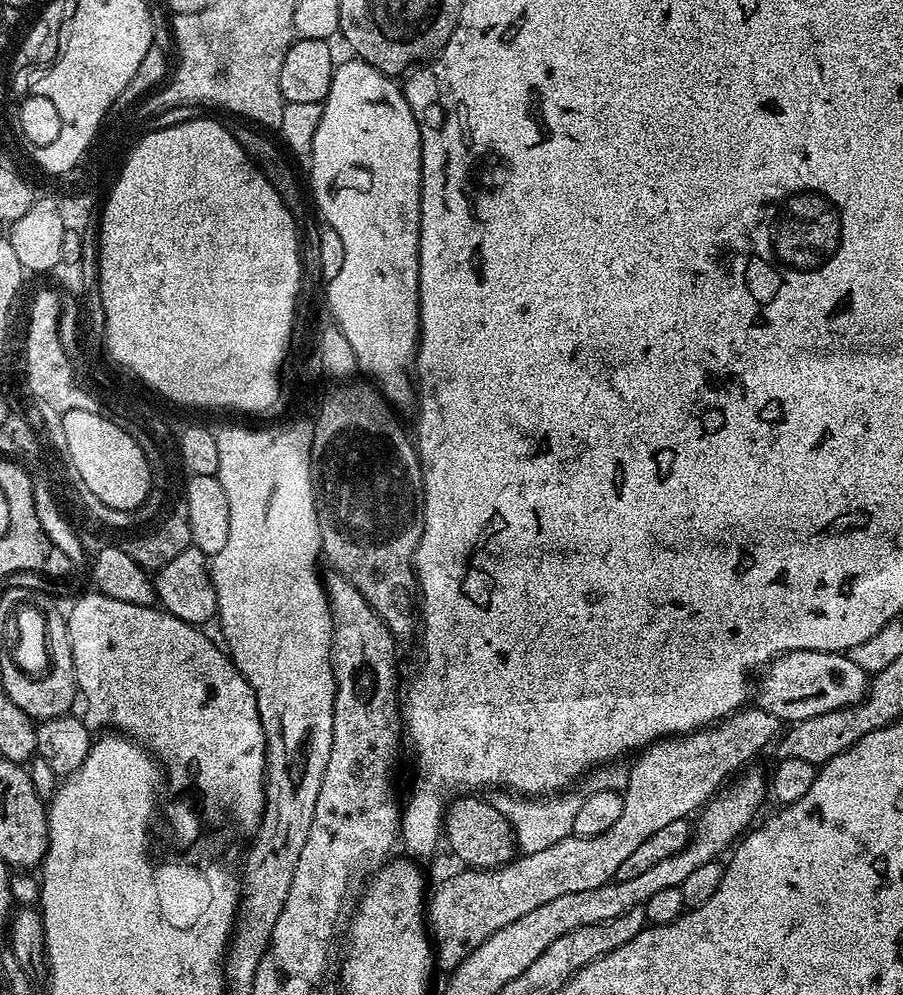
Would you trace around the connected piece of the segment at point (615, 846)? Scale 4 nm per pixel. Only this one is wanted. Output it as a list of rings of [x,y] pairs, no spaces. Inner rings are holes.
[[[745,706],[718,724],[700,728],[697,732],[686,732],[683,736],[661,738],[643,749],[635,757],[636,765],[627,769],[628,786],[622,792],[622,818],[618,818],[618,822],[614,822],[614,826],[610,826],[610,830],[606,830],[601,836],[582,838],[571,835],[546,850],[517,855],[511,864],[503,864],[500,868],[468,868],[460,870],[464,872],[456,872],[453,876],[446,877],[437,886],[436,893],[433,896],[431,893],[426,904],[426,920],[434,941],[435,963],[439,967],[441,964],[445,970],[457,968],[470,953],[482,946],[482,942],[486,942],[486,938],[490,938],[490,934],[502,930],[502,926],[510,926],[510,922],[518,922],[518,918],[530,914],[530,910],[538,910],[538,906],[558,898],[558,894],[574,894],[577,890],[594,890],[603,884],[613,883],[620,875],[622,862],[626,862],[626,858],[630,858],[630,854],[634,854],[634,850],[638,850],[638,846],[642,846],[642,842],[646,842],[650,834],[662,830],[662,826],[670,826],[670,822],[691,817],[692,811],[695,813],[703,809],[721,791],[725,781],[735,777],[741,769],[749,765],[752,762],[750,760],[768,743],[771,745],[781,732],[782,722],[774,718],[774,714],[758,706]]]

